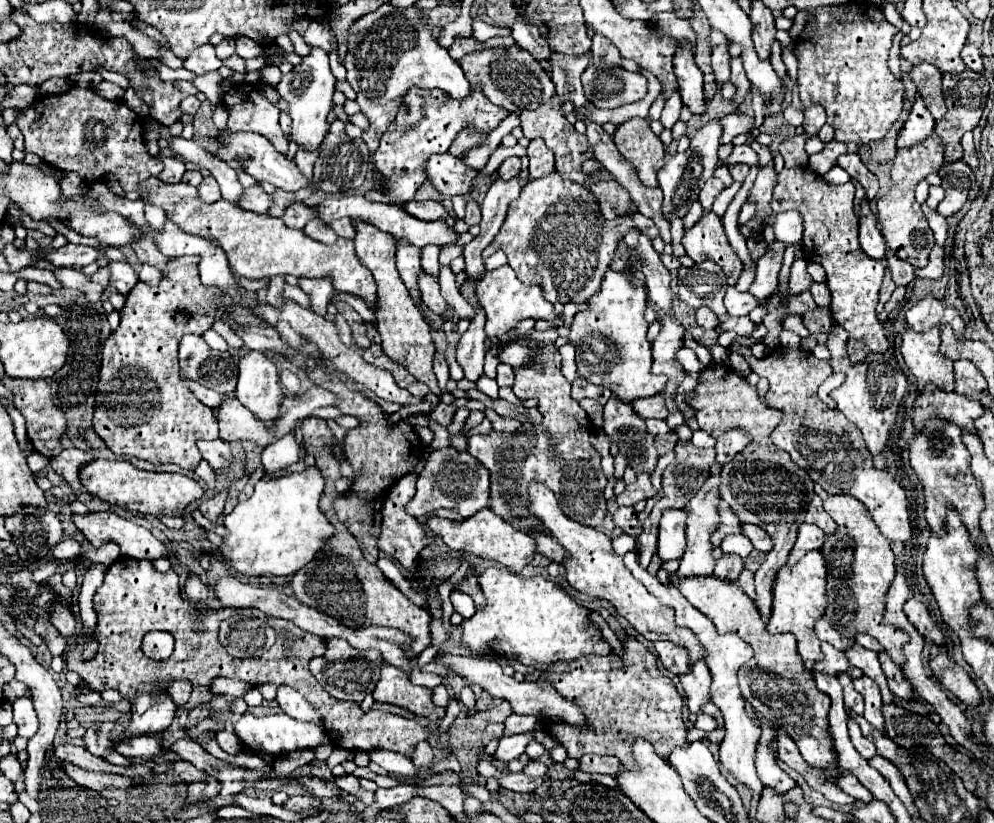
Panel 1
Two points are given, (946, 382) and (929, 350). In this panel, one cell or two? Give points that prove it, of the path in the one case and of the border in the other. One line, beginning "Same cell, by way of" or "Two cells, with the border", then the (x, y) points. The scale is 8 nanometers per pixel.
Same cell, by way of (933, 366)

